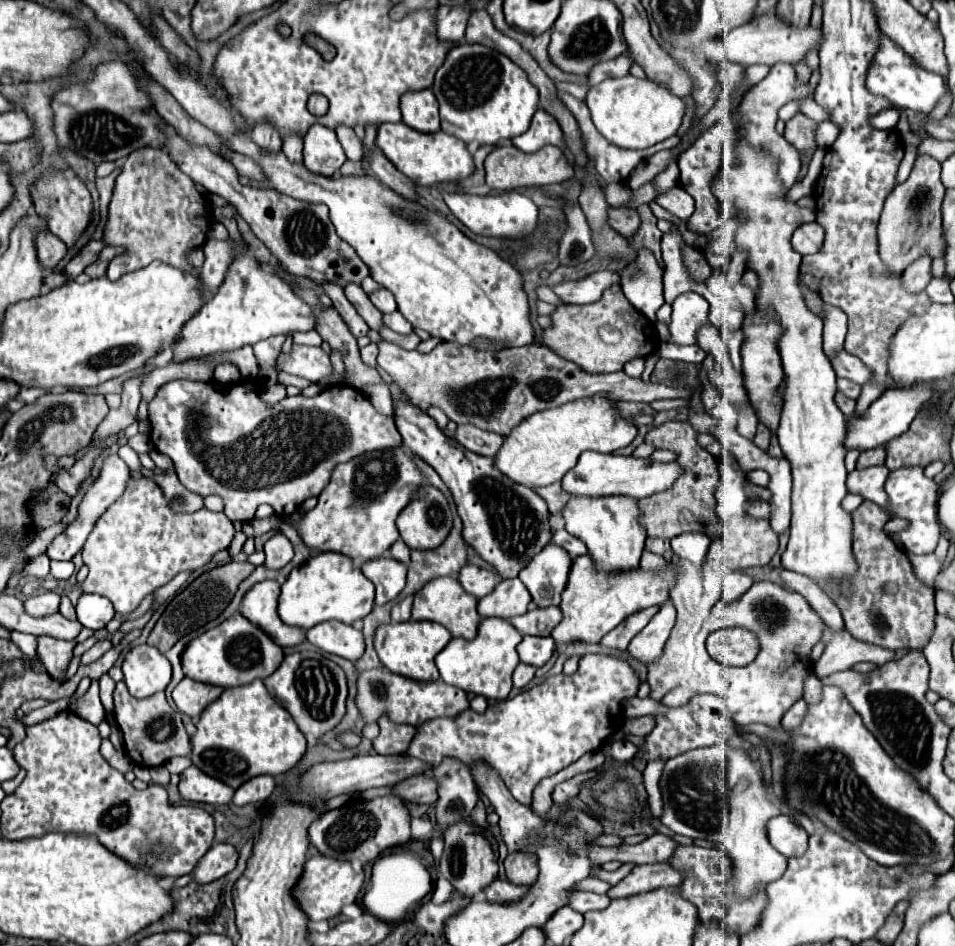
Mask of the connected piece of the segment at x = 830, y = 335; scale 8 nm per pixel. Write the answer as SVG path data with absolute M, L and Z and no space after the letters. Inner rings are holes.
M824 304L825 327L823 327L823 349L831 357L833 351L843 349L843 341L847 335L847 315L833 305Z

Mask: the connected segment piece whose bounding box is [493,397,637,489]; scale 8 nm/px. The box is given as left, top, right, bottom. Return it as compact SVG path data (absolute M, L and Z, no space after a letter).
M595 397L585 401L571 401L563 407L547 409L523 419L503 441L495 455L495 469L507 475L511 481L529 489L545 487L563 479L563 475L575 467L583 451L613 453L627 447L637 435L637 427L625 421L613 401L607 397Z

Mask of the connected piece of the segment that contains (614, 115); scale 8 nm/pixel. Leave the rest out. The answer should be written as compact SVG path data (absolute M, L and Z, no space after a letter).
M633 75L605 79L595 85L585 99L597 131L613 145L623 149L647 149L675 135L685 115L685 101L661 83L637 79Z

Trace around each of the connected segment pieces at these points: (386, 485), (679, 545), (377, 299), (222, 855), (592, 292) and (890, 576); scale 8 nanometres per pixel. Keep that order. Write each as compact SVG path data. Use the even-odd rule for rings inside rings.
M403 447L367 451L333 469L331 481L321 491L317 507L307 511L305 517L295 523L295 529L315 553L335 551L357 563L377 559L399 539L395 519L413 501L423 481L423 473Z
M687 533L687 535L679 535L679 537L671 539L673 553L695 565L705 563L709 545L711 545L711 539L707 539L707 535L703 535L703 533Z
M383 287L377 289L377 291L373 291L373 293L369 295L369 299L373 301L373 305L375 305L381 313L393 313L393 311L397 309L391 291L387 291L387 289L383 289Z
M213 845L197 863L193 869L193 881L195 883L211 883L215 879L221 879L229 871L235 869L237 863L237 849L233 845Z
M595 271L579 281L563 281L553 289L553 293L563 301L563 303L575 303L575 305L585 305L585 303L595 303L601 299L601 293L613 285L619 283L619 275L611 271Z
M863 501L851 515L853 555L859 563L859 571L853 579L855 593L851 601L837 603L847 631L851 631L855 639L863 639L883 649L923 651L935 631L935 591L915 575L909 557L883 533L883 525L889 521L889 513L883 507Z

